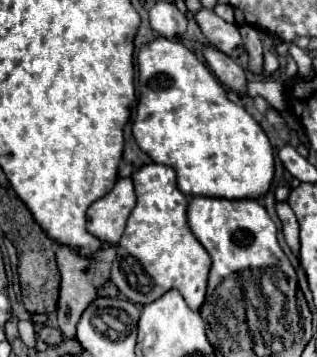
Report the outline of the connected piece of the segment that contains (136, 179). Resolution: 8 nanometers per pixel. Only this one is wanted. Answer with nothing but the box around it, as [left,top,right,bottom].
[111,163,211,313]

